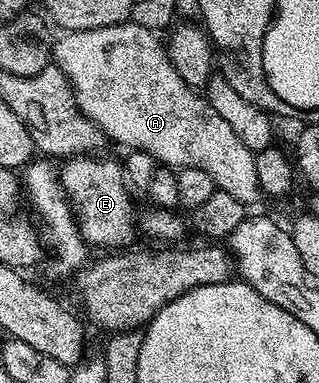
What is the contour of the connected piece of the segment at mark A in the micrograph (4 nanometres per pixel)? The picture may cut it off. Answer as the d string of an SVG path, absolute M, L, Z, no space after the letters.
M125 21L108 28L92 28L91 30L71 30L61 35L63 38L53 43L52 58L58 67L64 72L64 76L70 81L70 86L74 90L74 98L78 101L78 107L84 112L84 116L88 116L97 124L106 135L111 143L119 142L120 145L126 146L130 150L143 150L153 155L154 161L171 168L204 168L204 172L208 172L214 178L217 189L236 196L236 200L240 200L248 208L253 207L253 202L263 201L264 195L260 188L260 179L256 176L256 160L254 159L255 151L248 148L248 144L244 144L244 140L240 140L240 136L236 136L236 132L232 132L229 124L217 114L216 108L212 108L212 104L204 97L195 87L189 86L180 76L180 72L176 70L170 59L167 47L164 45L155 31L148 28L140 28L135 22Z

